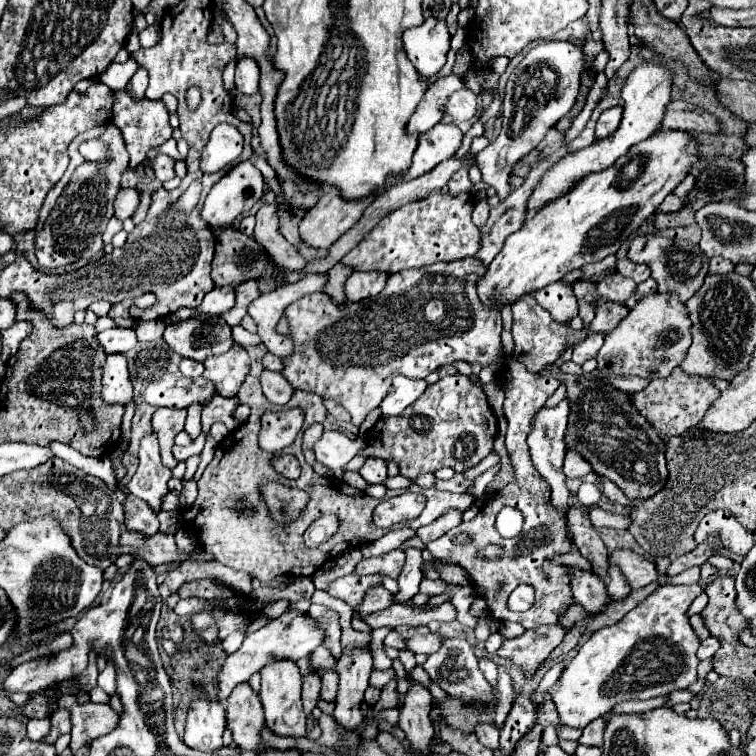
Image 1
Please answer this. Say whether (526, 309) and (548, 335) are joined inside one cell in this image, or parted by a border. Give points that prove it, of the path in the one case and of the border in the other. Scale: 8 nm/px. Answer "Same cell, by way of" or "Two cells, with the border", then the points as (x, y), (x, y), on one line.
Same cell, by way of (535, 320)

